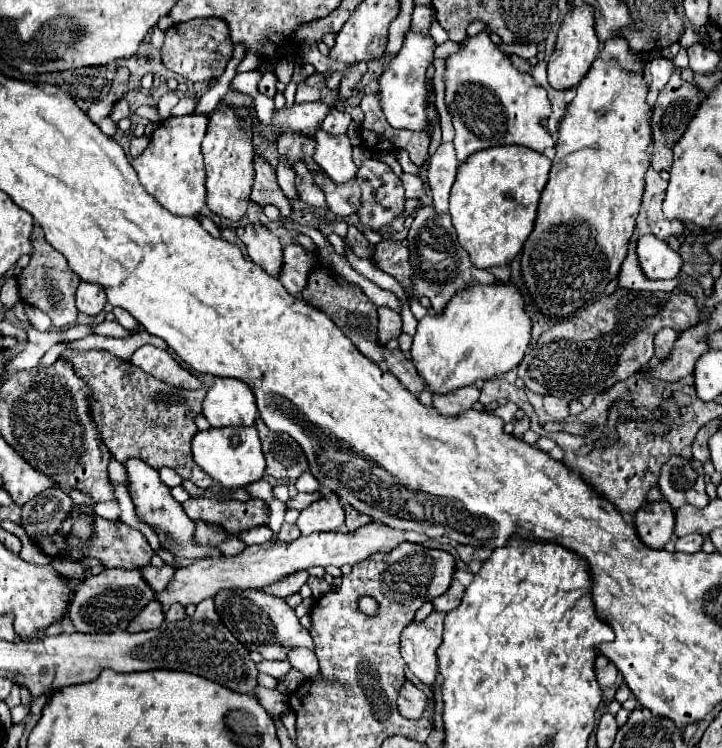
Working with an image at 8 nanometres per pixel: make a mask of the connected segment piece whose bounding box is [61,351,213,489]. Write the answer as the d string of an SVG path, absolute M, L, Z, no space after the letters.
M69 351L63 353L61 359L71 361L79 377L91 387L91 413L105 445L119 463L125 463L129 457L139 457L153 469L171 467L197 487L211 487L213 479L195 465L191 455L191 437L197 433L193 417L201 413L201 403L207 393L205 387L197 391L177 389L155 379L133 363L117 359L109 351Z

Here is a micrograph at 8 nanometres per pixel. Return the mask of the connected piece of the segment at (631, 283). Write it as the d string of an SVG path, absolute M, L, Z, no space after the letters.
M635 237L629 243L629 255L621 265L621 273L619 273L619 287L623 289L637 289L637 291L667 291L671 293L675 287L681 285L679 279L669 279L669 281L647 281L637 265L637 257L635 257Z

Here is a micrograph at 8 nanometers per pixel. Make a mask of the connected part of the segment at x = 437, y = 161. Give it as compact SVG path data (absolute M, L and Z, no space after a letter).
M441 143L431 157L427 169L427 187L431 191L431 199L435 209L447 213L449 211L449 191L457 175L459 161L455 157L453 143Z

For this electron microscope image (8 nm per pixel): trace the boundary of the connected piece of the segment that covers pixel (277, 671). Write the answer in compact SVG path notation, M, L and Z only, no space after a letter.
M263 659L261 663L257 663L257 669L261 673L269 673L271 677L283 677L291 669L291 665L287 661L265 661Z

